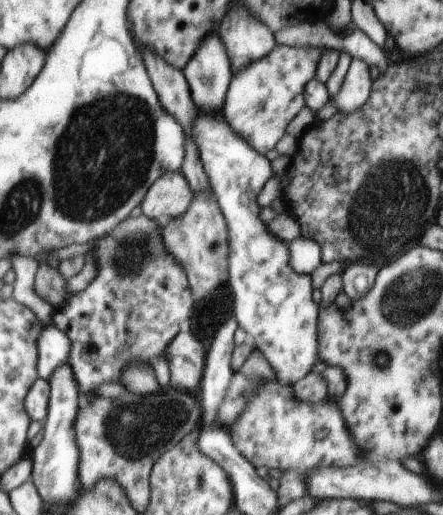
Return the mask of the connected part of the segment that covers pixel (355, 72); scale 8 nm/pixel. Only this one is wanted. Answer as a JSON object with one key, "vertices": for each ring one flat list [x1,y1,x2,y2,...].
{"vertices":[[357,59,350,61,341,88,331,97,338,113,352,113,368,101,372,85,368,68,369,66,363,64,363,61]]}

